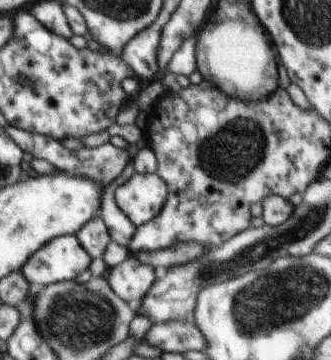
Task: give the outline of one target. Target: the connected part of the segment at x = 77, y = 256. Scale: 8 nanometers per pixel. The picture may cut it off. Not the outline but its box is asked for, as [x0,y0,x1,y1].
[20,235,93,292]

